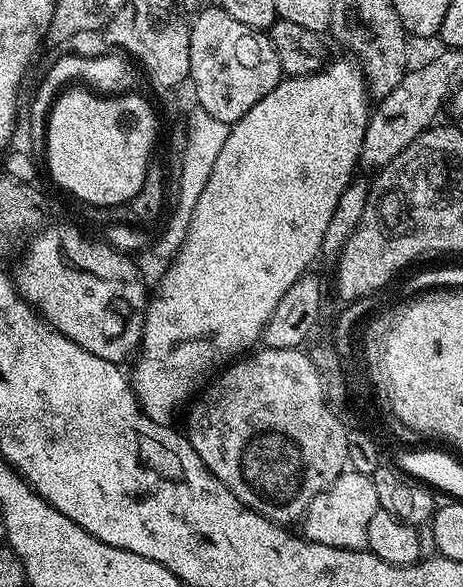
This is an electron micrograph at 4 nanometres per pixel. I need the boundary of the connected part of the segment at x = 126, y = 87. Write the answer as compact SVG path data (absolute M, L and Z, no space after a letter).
M119 52L110 53L99 56L63 54L48 68L29 108L29 134L31 144L37 152L44 149L45 129L48 127L49 112L53 108L53 103L69 85L79 83L100 95L122 95L138 87L139 78L141 79L138 67L126 55Z

